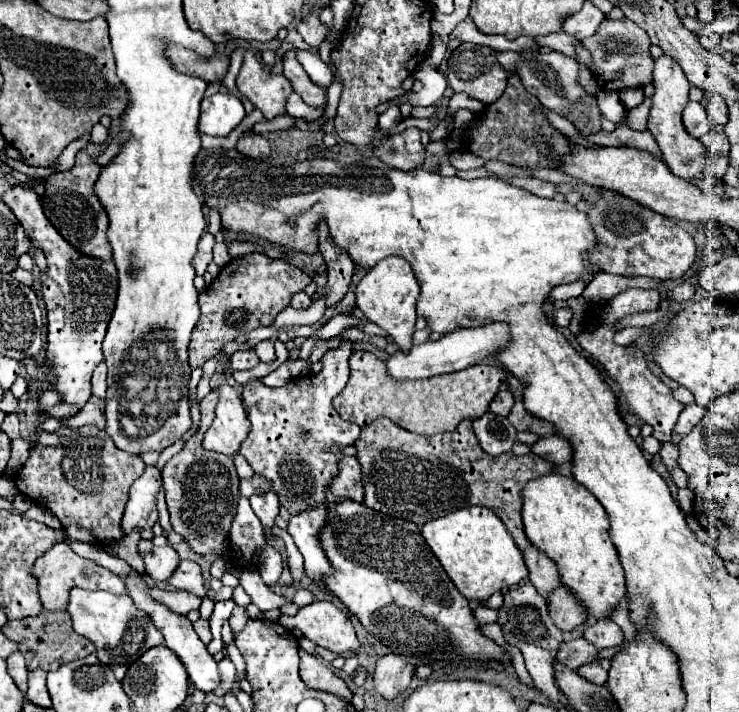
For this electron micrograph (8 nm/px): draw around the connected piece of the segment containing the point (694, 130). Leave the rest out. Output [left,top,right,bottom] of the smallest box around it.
[682,102,712,138]

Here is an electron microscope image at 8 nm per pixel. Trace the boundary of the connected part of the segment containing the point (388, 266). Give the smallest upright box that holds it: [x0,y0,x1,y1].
[356,256,418,352]

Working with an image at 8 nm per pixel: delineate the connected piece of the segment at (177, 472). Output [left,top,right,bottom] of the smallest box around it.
[162,432,238,556]

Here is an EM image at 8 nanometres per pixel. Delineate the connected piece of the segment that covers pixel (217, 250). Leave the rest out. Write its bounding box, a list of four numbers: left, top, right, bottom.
[213,241,230,266]

